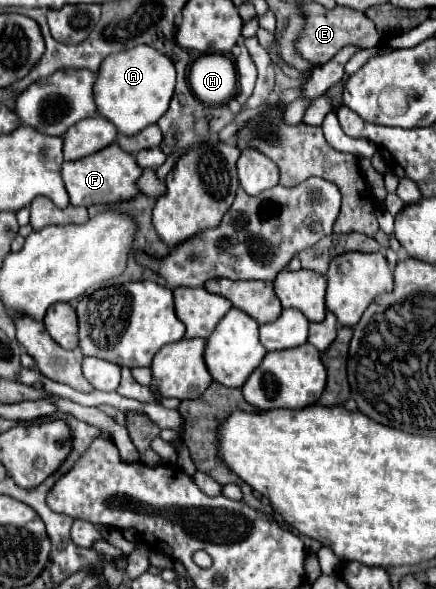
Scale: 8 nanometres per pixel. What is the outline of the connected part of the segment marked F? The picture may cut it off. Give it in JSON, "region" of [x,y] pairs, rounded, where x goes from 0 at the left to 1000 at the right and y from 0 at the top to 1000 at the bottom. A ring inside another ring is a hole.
{"region":[[[266,243],[248,246],[243,253],[202,263],[179,273],[147,273],[142,280],[142,304],[151,314],[151,324],[161,331],[165,348],[261,348],[275,341],[307,338],[317,324],[317,301],[326,297],[326,287],[317,284],[307,263],[280,256]]]}

